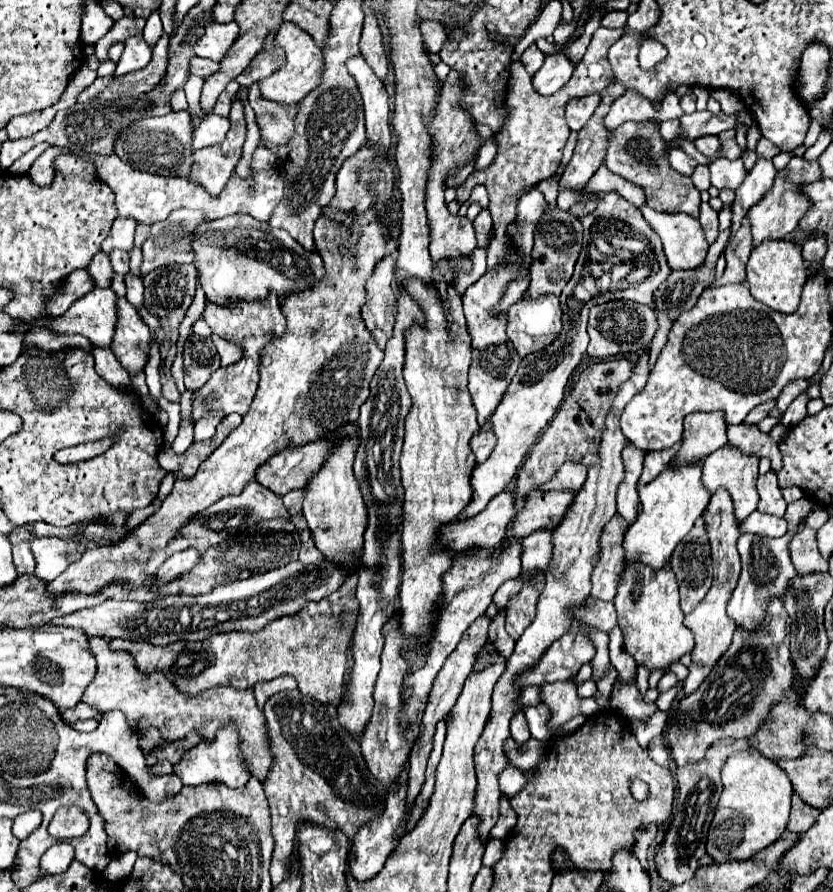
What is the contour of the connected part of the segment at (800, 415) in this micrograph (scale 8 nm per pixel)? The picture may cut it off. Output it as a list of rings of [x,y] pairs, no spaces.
[[[802,393],[802,395],[798,395],[792,403],[790,403],[790,407],[788,407],[788,411],[782,415],[782,423],[790,429],[790,427],[794,427],[800,419],[804,419],[806,417],[806,403],[808,403],[808,395],[806,393]]]

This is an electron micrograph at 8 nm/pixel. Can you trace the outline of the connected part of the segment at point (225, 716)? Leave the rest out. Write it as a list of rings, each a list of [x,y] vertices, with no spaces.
[[[90,637],[88,639],[90,653],[96,657],[98,673],[94,681],[86,687],[82,695],[82,703],[98,709],[100,713],[108,711],[122,711],[126,715],[128,725],[134,731],[144,731],[150,727],[156,727],[166,741],[178,741],[184,739],[188,733],[196,731],[202,741],[212,743],[216,739],[216,733],[226,727],[228,723],[236,723],[238,727],[238,739],[240,739],[240,759],[246,771],[260,781],[266,777],[266,771],[270,771],[270,749],[266,747],[266,719],[262,711],[256,705],[252,689],[234,689],[234,687],[210,687],[198,695],[186,695],[176,689],[176,685],[162,673],[150,673],[144,675],[134,657],[128,651],[114,651],[110,647],[110,641],[104,637]]]

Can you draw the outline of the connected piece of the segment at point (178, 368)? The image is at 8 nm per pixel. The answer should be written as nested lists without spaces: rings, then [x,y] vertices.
[[[182,353],[176,355],[176,363],[172,365],[172,377],[174,377],[174,383],[178,385],[180,393],[184,393],[186,387],[184,387],[184,383],[182,383],[182,377],[184,377],[184,371],[182,371]]]

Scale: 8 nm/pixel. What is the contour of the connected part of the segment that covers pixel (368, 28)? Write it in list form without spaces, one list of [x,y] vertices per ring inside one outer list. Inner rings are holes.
[[[364,5],[364,29],[362,29],[362,37],[360,37],[360,53],[366,59],[366,63],[374,69],[374,73],[380,79],[384,79],[388,73],[390,59],[388,59],[384,43],[382,43],[378,19],[376,19],[374,11],[366,5]]]

